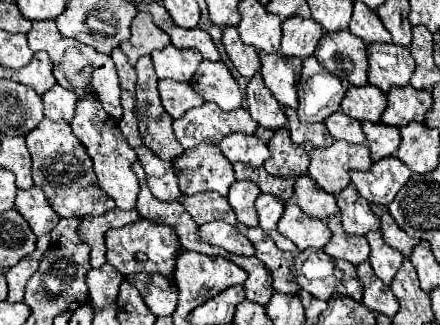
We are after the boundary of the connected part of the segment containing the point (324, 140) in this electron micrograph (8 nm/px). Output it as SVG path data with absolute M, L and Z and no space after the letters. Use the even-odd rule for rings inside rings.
M284 107L284 113L288 117L290 123L290 135L294 143L300 145L312 145L312 147L330 147L330 143L334 143L334 139L330 137L328 129L324 123L312 123L312 125L304 125L298 121L296 109L292 107Z

